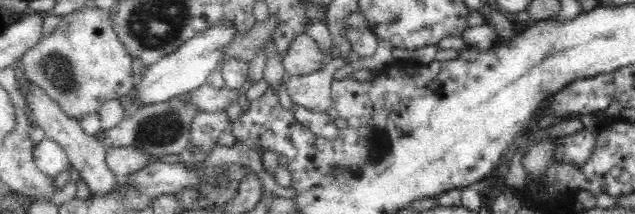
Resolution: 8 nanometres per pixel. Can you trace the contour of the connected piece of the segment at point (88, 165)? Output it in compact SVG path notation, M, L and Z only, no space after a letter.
M33 84L28 86L28 96L25 99L27 100L27 106L32 111L35 124L42 128L46 137L55 140L64 148L73 170L79 172L80 178L88 184L91 194L106 194L106 192L118 188L119 179L108 168L105 161L107 149L102 146L98 139L94 139L94 136L88 136L82 130L79 120L68 117L58 103L52 101L40 88Z

